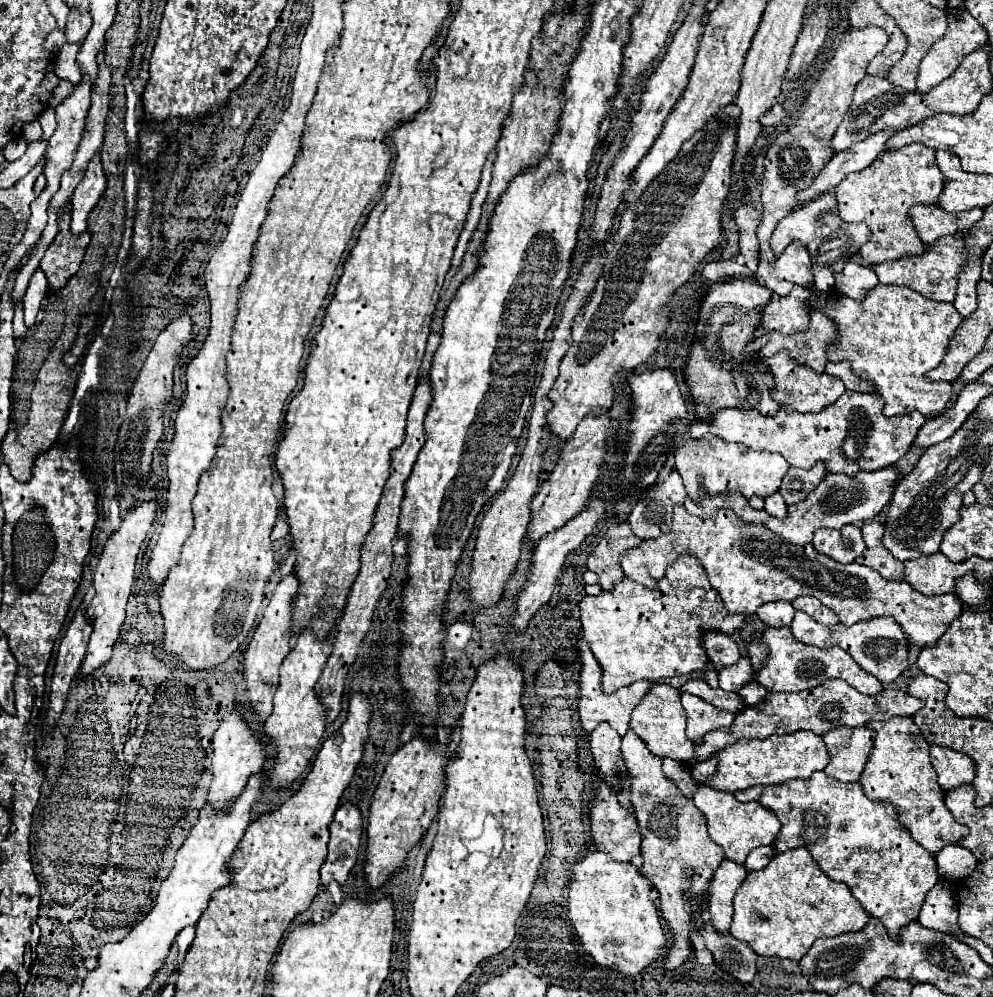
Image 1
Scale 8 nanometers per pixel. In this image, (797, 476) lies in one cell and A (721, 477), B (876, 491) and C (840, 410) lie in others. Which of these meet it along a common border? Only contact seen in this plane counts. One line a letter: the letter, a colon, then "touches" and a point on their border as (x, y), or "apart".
A: touches (783, 478)
B: touches (809, 493)
C: touches (812, 466)

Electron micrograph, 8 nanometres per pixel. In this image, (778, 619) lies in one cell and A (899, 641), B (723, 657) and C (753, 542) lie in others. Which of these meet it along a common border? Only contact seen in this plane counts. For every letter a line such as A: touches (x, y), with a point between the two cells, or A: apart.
A: touches (792, 619)
B: apart
C: touches (772, 601)

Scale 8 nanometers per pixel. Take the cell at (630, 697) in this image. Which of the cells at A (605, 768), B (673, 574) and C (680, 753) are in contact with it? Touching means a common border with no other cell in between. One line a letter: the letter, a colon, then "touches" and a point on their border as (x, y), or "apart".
A: touches (610, 725)
B: touches (601, 673)
C: touches (637, 703)

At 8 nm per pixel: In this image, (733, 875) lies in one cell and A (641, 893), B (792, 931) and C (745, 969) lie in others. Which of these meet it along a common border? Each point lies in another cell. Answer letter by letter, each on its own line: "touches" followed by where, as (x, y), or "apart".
A: apart
B: touches (732, 901)
C: touches (715, 931)

